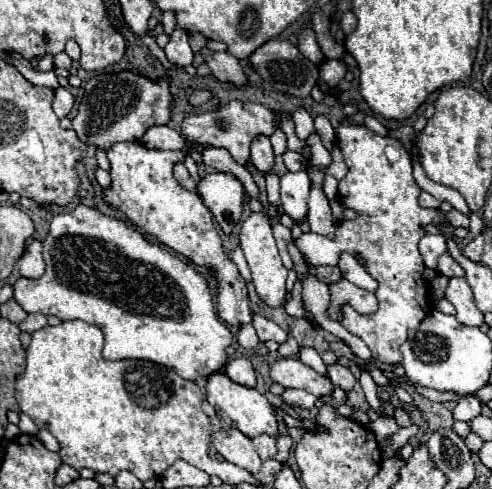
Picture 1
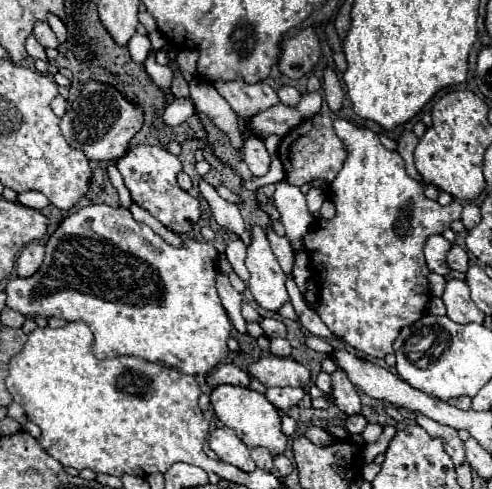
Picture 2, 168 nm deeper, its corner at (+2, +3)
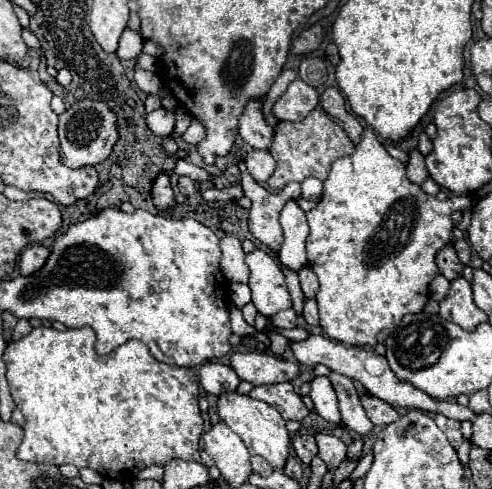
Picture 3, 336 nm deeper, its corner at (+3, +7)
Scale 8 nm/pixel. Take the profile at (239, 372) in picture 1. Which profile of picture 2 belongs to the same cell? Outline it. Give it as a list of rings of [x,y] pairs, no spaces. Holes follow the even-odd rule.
[[[232,362],[220,364],[208,378],[210,386],[218,386],[218,384],[234,384],[234,386],[250,386],[250,376],[246,370],[238,368]]]

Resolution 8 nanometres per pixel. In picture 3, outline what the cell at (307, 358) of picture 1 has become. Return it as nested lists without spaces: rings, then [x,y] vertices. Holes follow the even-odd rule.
[[[319,376],[319,378],[315,378],[311,382],[311,394],[309,396],[311,396],[313,404],[315,404],[315,412],[321,418],[325,418],[327,422],[333,422],[339,428],[343,428],[339,408],[337,408],[337,396],[335,396],[335,390],[333,390],[327,376]]]

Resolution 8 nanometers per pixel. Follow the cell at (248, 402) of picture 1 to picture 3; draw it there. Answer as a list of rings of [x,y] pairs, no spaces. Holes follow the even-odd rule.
[[[227,392],[219,396],[219,404],[217,404],[219,416],[223,418],[223,422],[241,436],[241,440],[245,442],[247,450],[251,456],[261,456],[265,458],[273,468],[283,470],[287,458],[289,458],[289,432],[285,428],[285,420],[283,416],[269,404],[261,402],[261,400],[253,400],[251,396],[241,396],[237,392]]]

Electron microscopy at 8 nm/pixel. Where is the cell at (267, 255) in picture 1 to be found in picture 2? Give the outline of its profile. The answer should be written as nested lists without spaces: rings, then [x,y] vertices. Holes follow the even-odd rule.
[[[254,224],[250,228],[252,240],[248,244],[248,256],[246,256],[246,268],[250,272],[248,288],[264,310],[278,310],[284,302],[288,302],[288,292],[284,286],[284,272],[270,248],[270,242],[264,234],[264,230]]]

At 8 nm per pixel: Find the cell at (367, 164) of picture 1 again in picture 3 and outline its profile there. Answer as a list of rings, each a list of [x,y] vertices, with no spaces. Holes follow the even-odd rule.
[[[371,128],[363,130],[361,142],[351,156],[333,162],[321,200],[309,210],[307,262],[319,278],[317,306],[321,328],[331,340],[351,346],[375,346],[397,328],[405,314],[421,312],[429,298],[429,284],[439,274],[435,256],[447,244],[453,244],[451,212],[467,210],[475,202],[473,196],[455,196],[445,202],[431,198],[405,176],[405,166],[391,158]]]

